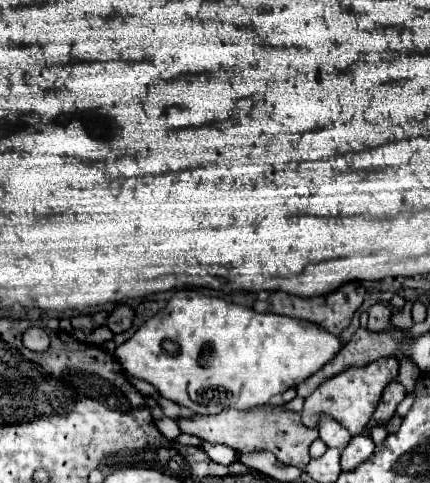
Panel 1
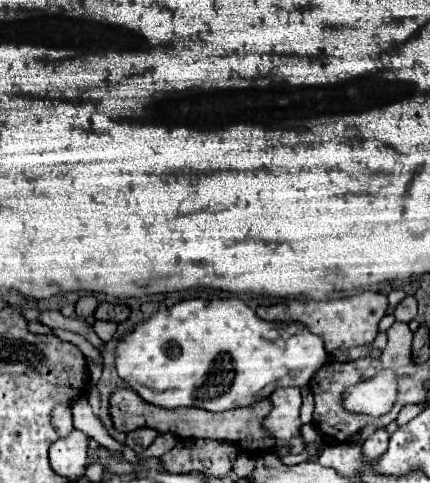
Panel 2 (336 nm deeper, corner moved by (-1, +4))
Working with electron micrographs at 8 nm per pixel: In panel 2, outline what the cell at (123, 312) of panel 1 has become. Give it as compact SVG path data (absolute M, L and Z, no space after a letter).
M102 302L98 306L98 310L94 312L94 318L96 320L106 320L106 322L124 322L130 314L130 308L124 306L124 304L110 304L110 302Z

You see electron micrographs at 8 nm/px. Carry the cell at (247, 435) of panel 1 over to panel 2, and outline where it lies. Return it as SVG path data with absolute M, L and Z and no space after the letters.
M120 388L112 394L110 398L110 414L114 420L114 426L122 432L132 432L136 428L148 426L158 430L160 434L176 434L180 438L210 438L210 440L224 440L234 446L238 446L240 452L248 454L250 458L260 458L268 452L274 450L274 438L272 434L264 428L264 418L272 412L272 402L270 400L260 400L252 406L244 408L234 408L226 412L208 412L202 408L174 408L166 410L154 404L144 402L132 388Z

